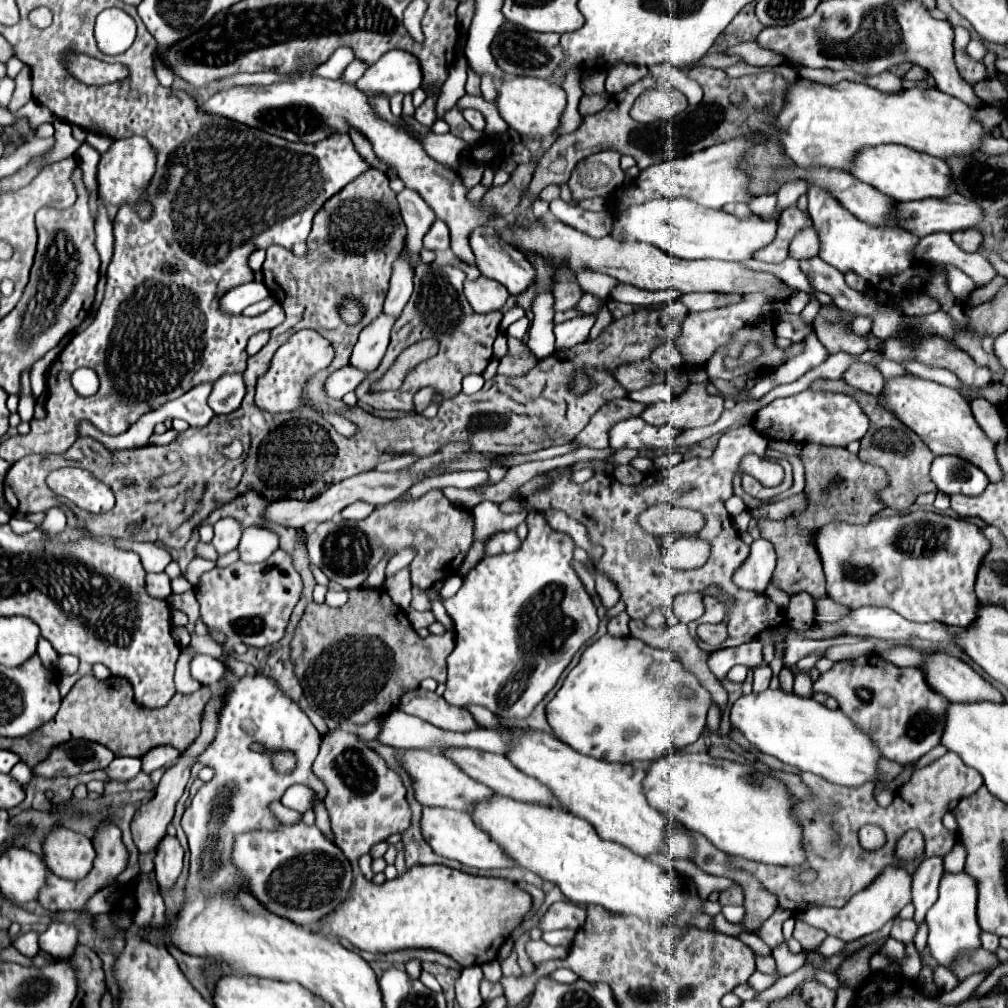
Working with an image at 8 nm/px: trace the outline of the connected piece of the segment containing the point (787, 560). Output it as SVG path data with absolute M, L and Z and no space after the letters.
M804 444L800 460L806 468L806 490L808 508L802 516L788 516L784 520L758 518L758 528L762 538L770 540L776 550L776 570L772 574L772 584L784 590L788 596L798 592L808 592L812 598L826 598L826 580L822 572L820 554L814 544L814 536L820 528L830 522L848 522L848 524L868 524L870 516L878 514L884 504L878 498L880 488L884 488L886 472L878 466L862 462L858 456L850 454L846 448L826 448L816 444Z

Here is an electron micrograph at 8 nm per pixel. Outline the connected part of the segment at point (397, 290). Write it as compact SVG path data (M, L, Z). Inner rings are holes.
M402 252L400 258L394 262L390 288L388 288L386 300L384 300L384 314L392 316L392 318L400 316L400 312L404 310L404 306L412 294L412 278L414 278L414 272Z

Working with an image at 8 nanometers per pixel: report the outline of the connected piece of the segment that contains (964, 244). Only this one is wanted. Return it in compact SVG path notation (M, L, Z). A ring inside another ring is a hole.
M968 228L964 232L954 232L952 240L964 250L964 252L976 252L982 244L982 234L976 228Z

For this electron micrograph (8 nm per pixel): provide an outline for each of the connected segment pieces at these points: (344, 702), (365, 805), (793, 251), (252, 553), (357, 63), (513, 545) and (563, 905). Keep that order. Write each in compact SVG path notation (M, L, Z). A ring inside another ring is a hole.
M356 588L350 590L348 602L342 608L310 602L296 626L290 648L294 672L304 688L304 696L308 696L310 708L316 708L320 716L342 726L360 726L396 710L400 694L404 690L416 690L424 678L446 682L446 658L454 650L454 632L420 638L404 610L390 600L384 588Z
M334 730L324 736L312 770L328 788L324 804L332 820L336 844L350 860L354 876L358 876L358 858L368 854L372 844L384 842L388 836L404 832L410 826L410 808L404 798L406 788L400 776L378 754L348 730Z
M812 228L800 230L790 242L790 256L796 260L818 256L818 234Z
M264 526L244 528L238 550L242 562L264 562L278 550L278 536Z
M354 60L354 62L346 68L346 72L344 72L342 78L344 78L346 82L352 82L352 84L354 84L354 82L366 72L366 68L368 68L366 62L362 62L362 60Z
M510 530L510 532L496 532L486 542L486 554L494 556L494 554L502 554L502 552L514 552L514 550L518 550L518 546L520 546L520 540L518 540L514 530Z
M556 902L548 908L546 916L540 920L542 930L558 930L558 928L574 928L578 930L586 920L586 906L578 906L574 902Z

